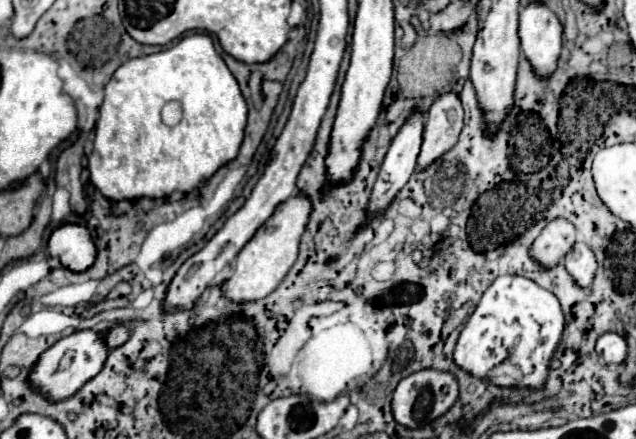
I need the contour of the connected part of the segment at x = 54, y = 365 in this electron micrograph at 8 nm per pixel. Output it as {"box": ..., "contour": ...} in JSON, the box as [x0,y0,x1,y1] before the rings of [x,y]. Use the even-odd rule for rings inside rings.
{"box":[30,329,110,401],"contour":[[[84,329],[74,331],[72,335],[60,339],[56,345],[52,345],[48,351],[40,355],[40,361],[34,365],[30,373],[30,383],[38,387],[50,401],[60,401],[72,397],[86,381],[96,377],[102,367],[106,365],[106,359],[110,355],[106,335],[110,329]]]}

